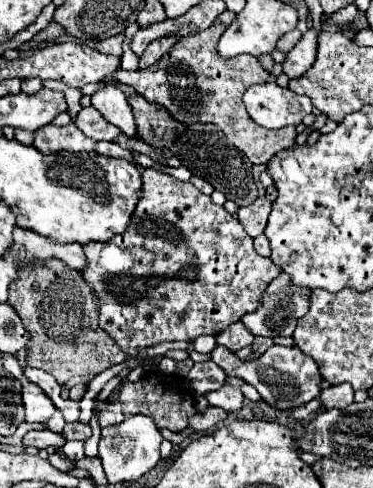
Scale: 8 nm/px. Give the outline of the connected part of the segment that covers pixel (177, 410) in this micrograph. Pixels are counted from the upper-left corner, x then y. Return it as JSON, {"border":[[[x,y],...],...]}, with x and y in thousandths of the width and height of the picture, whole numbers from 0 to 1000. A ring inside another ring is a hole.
{"border":[[[389,762],[373,783],[346,783],[346,779],[330,783],[330,791],[319,795],[319,811],[314,816],[292,811],[271,832],[255,832],[255,840],[265,852],[271,877],[282,877],[292,869],[324,869],[340,857],[340,848],[346,852],[389,848],[389,852],[410,857],[410,865],[426,877],[448,877],[458,885],[485,885],[491,877],[501,877],[501,861],[523,848],[523,824],[517,824],[512,799],[496,791],[496,783],[475,766]]]}

